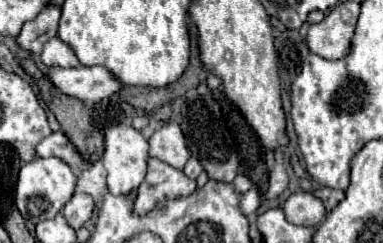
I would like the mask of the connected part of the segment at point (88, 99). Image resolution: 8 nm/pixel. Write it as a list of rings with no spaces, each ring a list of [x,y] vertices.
[[[102,65],[94,67],[76,67],[50,71],[50,81],[66,95],[76,97],[84,103],[98,103],[114,97],[124,85]]]

